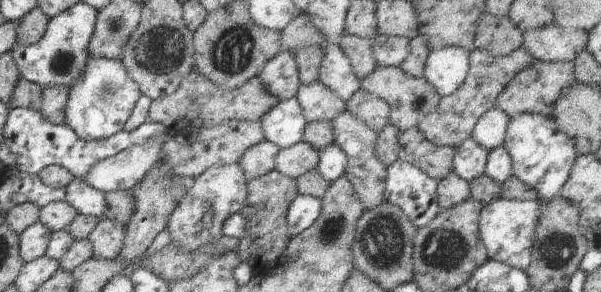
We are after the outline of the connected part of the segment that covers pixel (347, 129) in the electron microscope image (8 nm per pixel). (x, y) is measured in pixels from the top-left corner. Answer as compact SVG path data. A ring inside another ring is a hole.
M347 109L340 112L331 122L334 141L347 155L348 163L344 175L353 185L355 194L363 203L366 210L376 208L384 199L385 179L387 178L387 166L385 166L375 154L375 145L378 134L372 131L363 121L353 116Z

